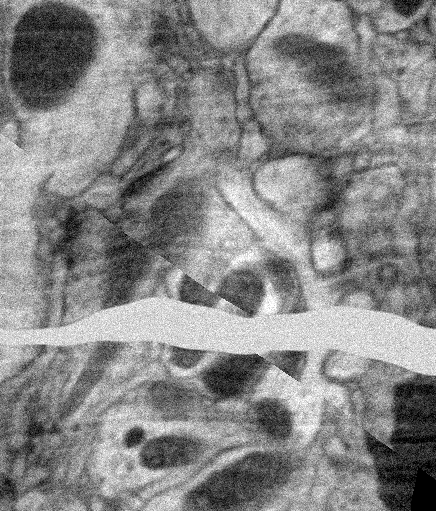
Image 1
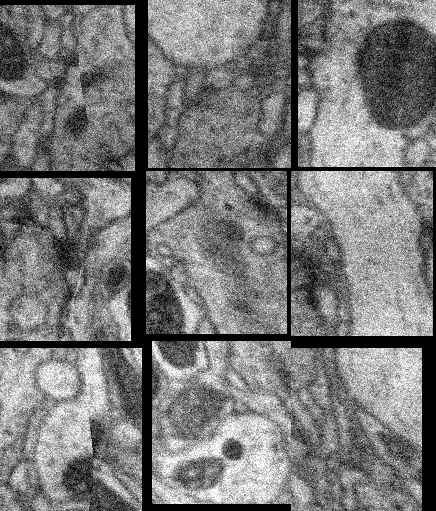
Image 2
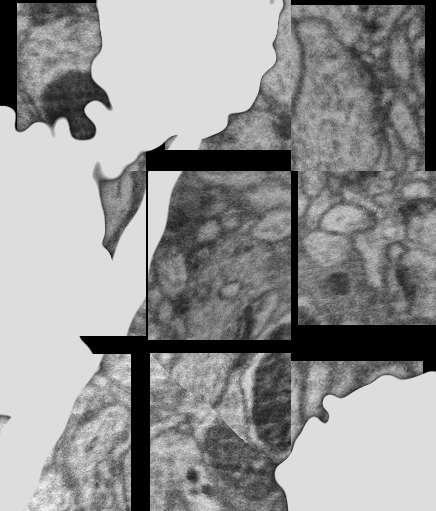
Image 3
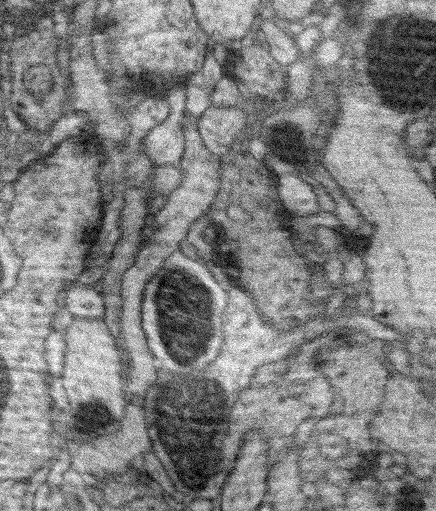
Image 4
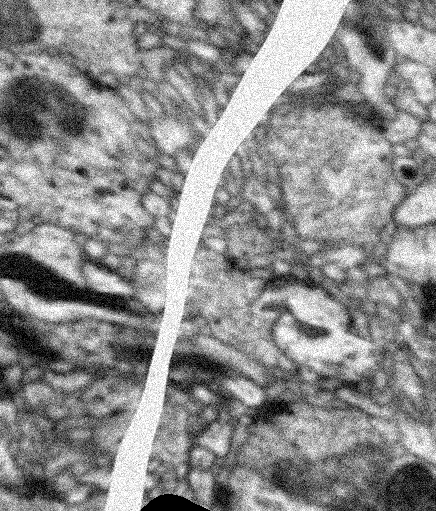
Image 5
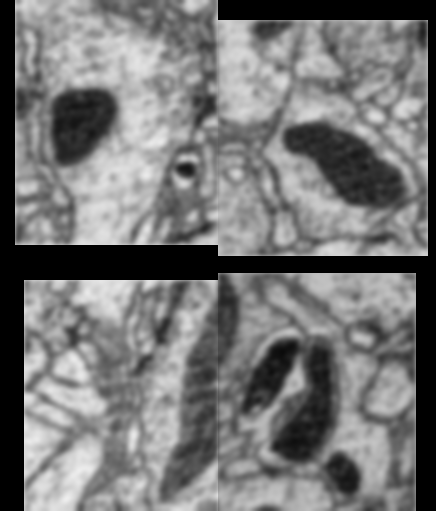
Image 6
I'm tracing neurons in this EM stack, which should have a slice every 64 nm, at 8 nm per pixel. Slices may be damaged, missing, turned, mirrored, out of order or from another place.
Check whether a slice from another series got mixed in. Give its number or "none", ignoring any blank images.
5

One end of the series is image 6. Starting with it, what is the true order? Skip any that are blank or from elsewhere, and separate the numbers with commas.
6, 1, 2, 3, 4

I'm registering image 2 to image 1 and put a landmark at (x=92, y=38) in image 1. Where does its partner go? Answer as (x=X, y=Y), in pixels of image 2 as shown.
(x=365, y=54)

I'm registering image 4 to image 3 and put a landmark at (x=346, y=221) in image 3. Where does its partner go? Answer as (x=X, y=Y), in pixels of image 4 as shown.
(x=156, y=149)

